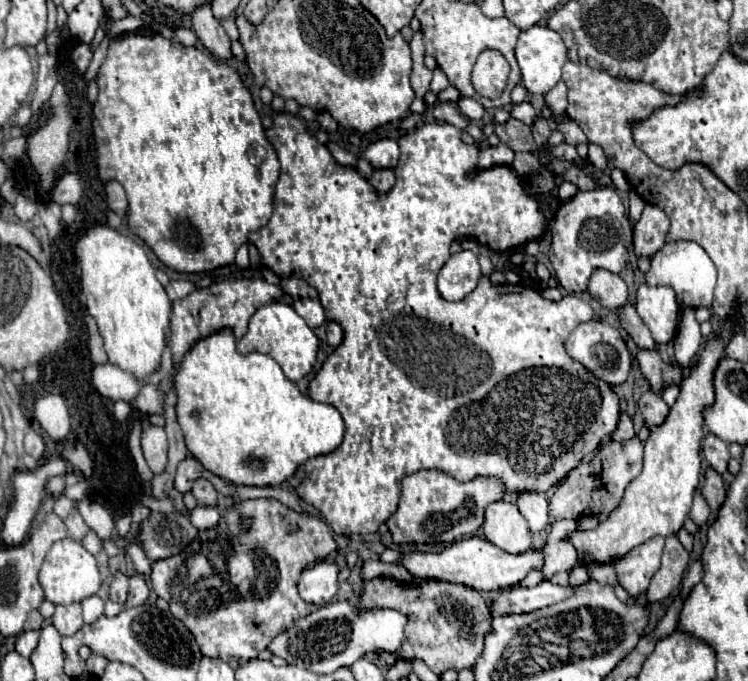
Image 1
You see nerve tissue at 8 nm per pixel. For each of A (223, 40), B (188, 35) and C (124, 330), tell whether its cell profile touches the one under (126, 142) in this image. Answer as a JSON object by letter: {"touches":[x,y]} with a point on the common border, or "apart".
{"A":{"touches":[211,53]},"B":{"touches":[182,43]},"C":{"touches":[142,244]}}

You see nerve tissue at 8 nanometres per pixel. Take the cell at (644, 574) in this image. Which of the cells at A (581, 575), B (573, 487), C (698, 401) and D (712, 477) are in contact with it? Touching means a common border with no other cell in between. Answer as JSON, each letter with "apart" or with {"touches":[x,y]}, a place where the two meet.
{"A":"apart","B":"apart","C":{"touches":[637,547]},"D":"apart"}

